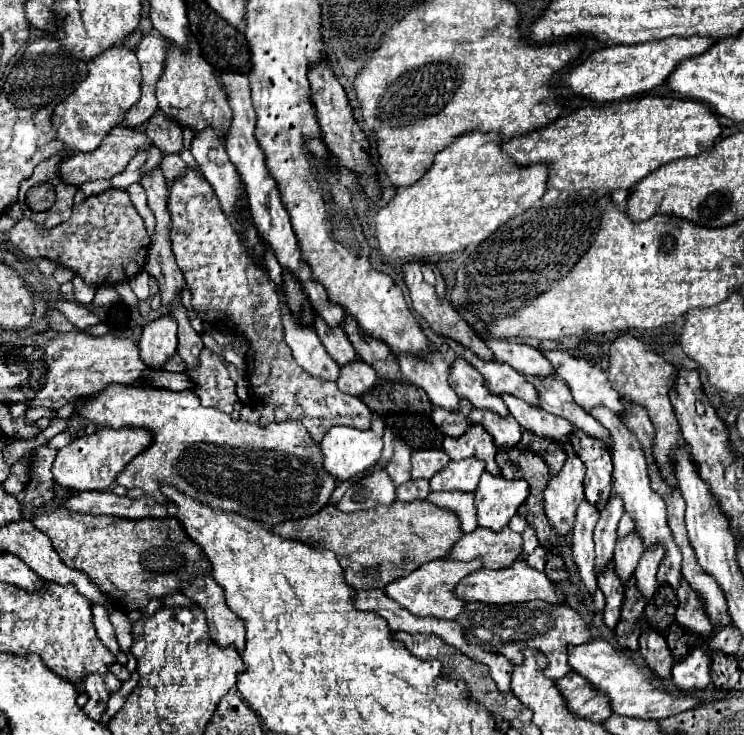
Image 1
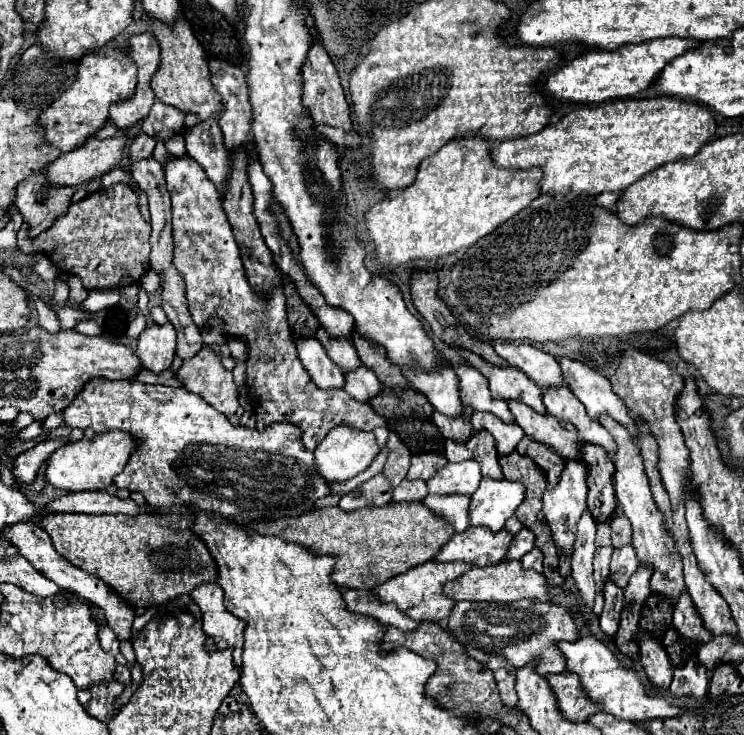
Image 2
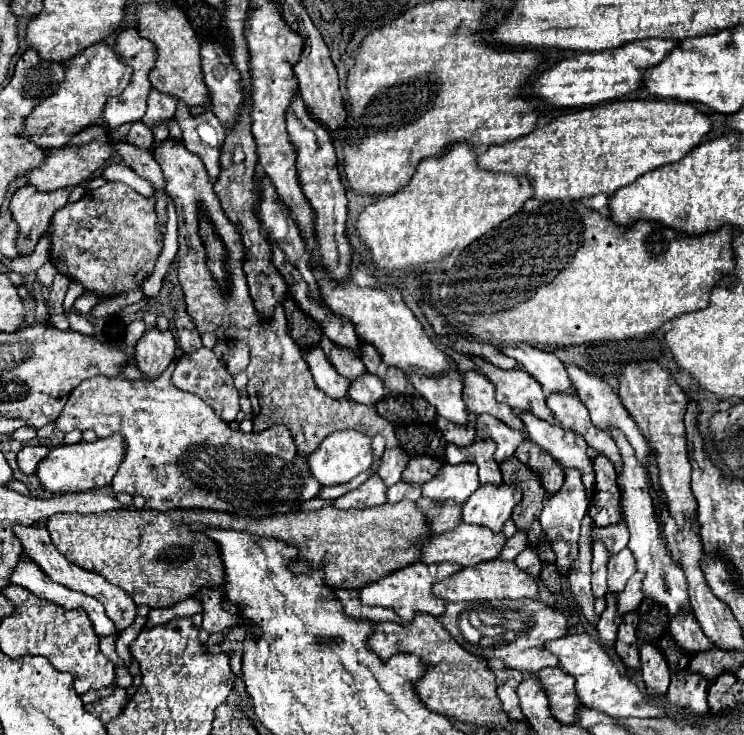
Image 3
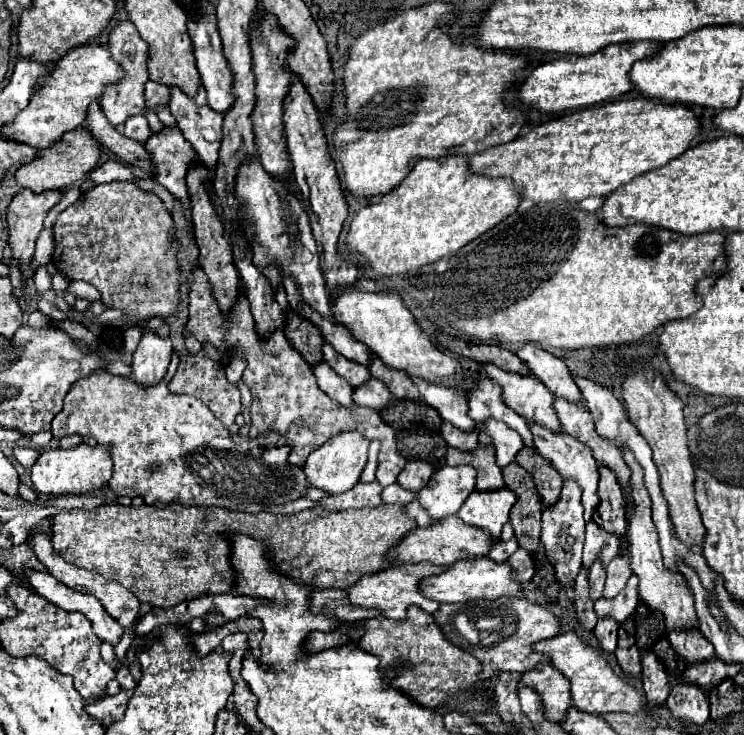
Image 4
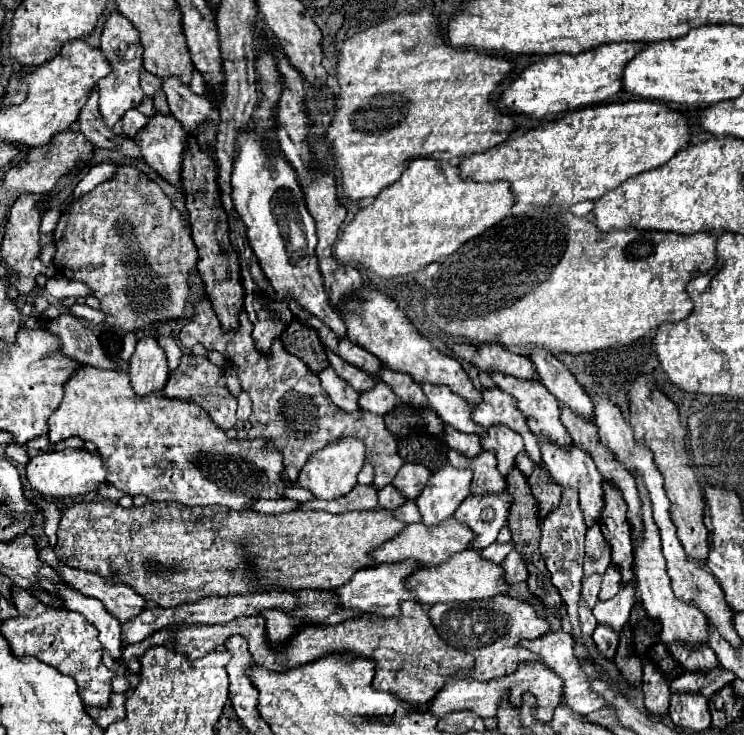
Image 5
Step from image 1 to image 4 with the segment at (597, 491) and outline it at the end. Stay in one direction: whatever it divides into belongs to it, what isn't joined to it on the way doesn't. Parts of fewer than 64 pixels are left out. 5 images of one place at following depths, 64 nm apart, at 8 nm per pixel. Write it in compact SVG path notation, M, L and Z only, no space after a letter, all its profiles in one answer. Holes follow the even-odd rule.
M598 466L598 470L600 470L600 482L598 482L600 504L594 510L592 520L604 530L618 534L624 540L622 550L626 550L628 548L626 544L628 522L626 522L626 502L622 496L622 488L608 466Z

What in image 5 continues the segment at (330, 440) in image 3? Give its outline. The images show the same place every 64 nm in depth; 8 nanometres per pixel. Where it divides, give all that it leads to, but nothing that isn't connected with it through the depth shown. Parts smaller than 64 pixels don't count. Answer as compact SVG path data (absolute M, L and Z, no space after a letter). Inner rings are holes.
M338 438L308 458L298 476L298 486L312 490L314 496L322 500L340 498L356 486L356 476L364 466L364 458L366 458L366 446L360 438Z

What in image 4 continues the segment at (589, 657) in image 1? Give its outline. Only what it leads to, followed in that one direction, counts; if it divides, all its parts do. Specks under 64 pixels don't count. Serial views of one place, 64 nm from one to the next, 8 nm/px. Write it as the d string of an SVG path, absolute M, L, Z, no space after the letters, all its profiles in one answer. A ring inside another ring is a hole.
M558 634L556 638L538 642L534 646L538 652L548 654L552 658L554 668L558 668L570 682L572 682L572 702L576 708L590 712L590 714L608 714L608 712L626 712L626 714L638 714L644 712L642 694L628 686L622 678L618 678L608 664L604 656L598 654L596 648L592 648L588 642L584 642L578 634Z

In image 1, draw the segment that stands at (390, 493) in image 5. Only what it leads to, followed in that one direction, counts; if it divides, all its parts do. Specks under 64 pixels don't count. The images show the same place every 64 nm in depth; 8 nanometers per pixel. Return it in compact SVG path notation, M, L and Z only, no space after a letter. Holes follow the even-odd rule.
M408 480L406 484L398 486L396 494L398 494L398 500L402 502L422 500L430 494L430 486L428 486L428 480Z

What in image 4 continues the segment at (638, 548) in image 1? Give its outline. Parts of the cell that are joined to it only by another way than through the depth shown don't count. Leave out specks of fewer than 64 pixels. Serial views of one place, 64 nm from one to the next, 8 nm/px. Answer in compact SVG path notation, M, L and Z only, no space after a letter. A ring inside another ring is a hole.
M624 550L624 554L618 554L608 566L606 566L608 578L606 578L606 588L604 588L604 598L614 598L620 590L624 590L628 578L632 576L630 568L630 554Z

